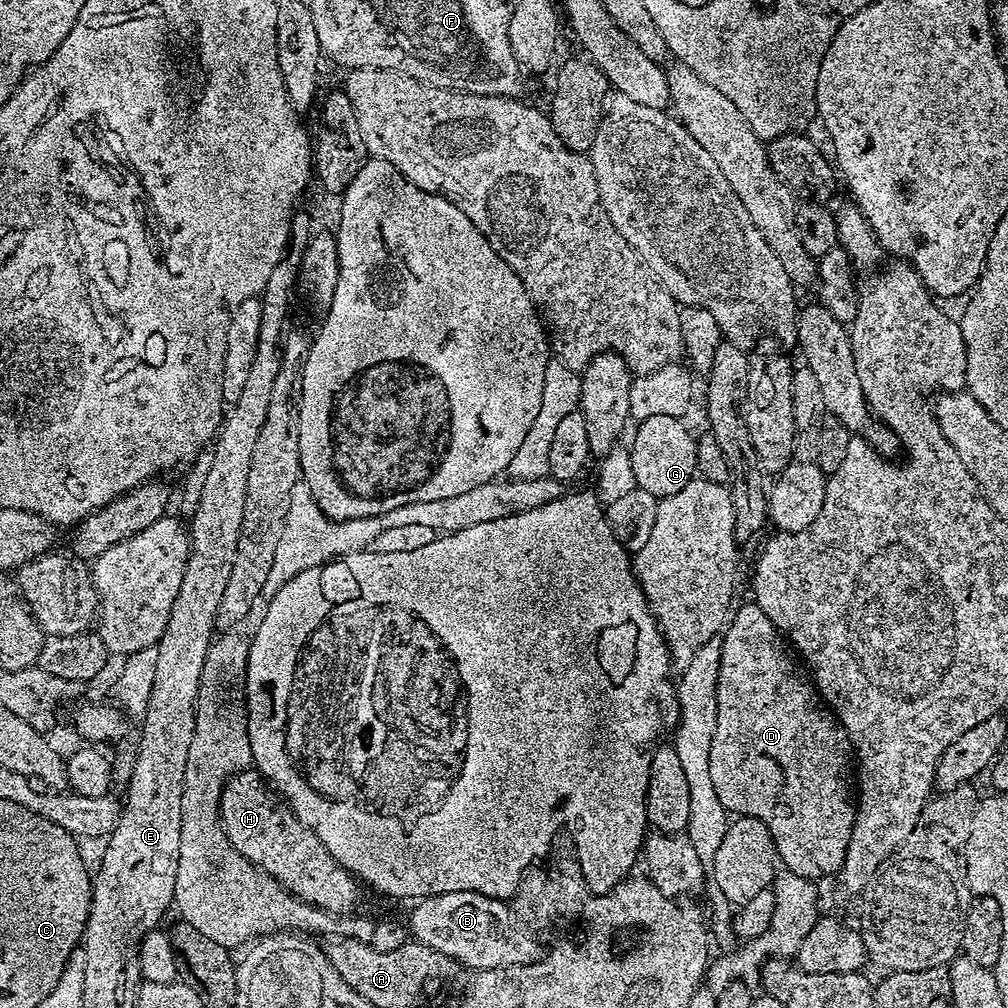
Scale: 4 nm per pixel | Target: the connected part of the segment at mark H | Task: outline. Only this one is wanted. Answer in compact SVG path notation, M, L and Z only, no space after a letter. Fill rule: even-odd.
M255 770L237 775L225 789L220 817L228 841L267 876L284 885L297 900L333 914L352 914L360 904L362 885L326 850L322 838L293 814L292 809Z

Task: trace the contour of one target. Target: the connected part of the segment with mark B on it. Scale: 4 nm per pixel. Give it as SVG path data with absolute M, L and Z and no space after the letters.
M451 892L425 896L413 908L416 909L412 917L406 920L411 939L422 946L430 946L430 950L438 950L438 954L446 954L446 958L455 960L457 965L464 967L465 964L471 970L495 970L537 964L542 959L542 948L540 952L540 944L536 941L537 933L521 924L505 901L483 896L480 892Z

